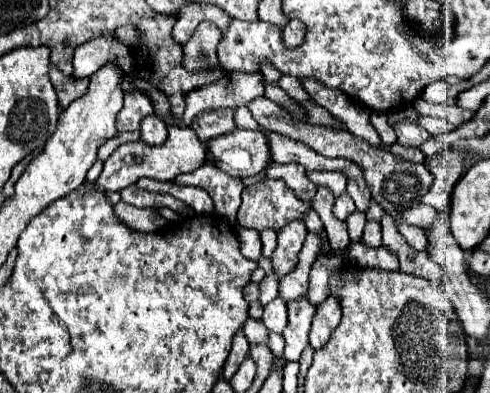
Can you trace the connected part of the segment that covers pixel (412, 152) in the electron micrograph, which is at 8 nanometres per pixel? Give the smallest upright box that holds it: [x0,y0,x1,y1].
[384,143,426,163]

